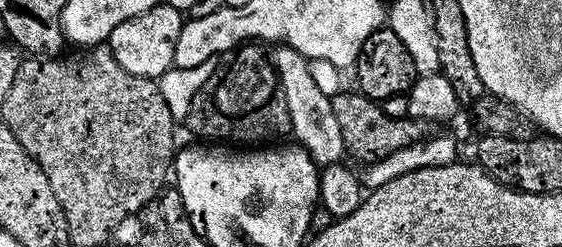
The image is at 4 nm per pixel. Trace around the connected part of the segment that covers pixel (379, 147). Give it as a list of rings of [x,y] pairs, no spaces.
[[[342,89],[339,94],[332,96],[335,117],[339,117],[339,129],[343,129],[345,150],[350,156],[368,165],[387,157],[391,153],[399,153],[399,149],[407,149],[407,145],[421,143],[434,134],[434,124],[425,119],[396,119],[383,113],[380,102],[362,95],[360,90]]]

